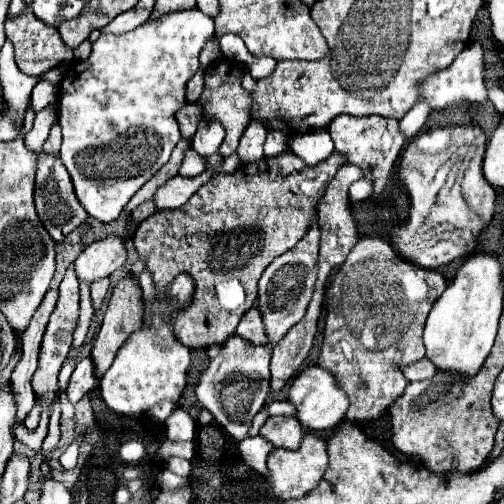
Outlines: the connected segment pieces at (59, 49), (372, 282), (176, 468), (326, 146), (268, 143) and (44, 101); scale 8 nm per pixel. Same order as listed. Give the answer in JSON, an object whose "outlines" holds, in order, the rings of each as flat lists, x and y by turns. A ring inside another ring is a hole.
{"outlines":[[[29,6,21,14,5,22,5,32,7,32,7,38,15,44,17,66,27,76,41,76,43,72,55,68,57,64,67,64,73,60,73,50,65,46,65,42,59,36,59,30,49,24,41,24,41,20,33,16,33,10]],[[381,236,359,238,351,248,345,264,337,270,331,284,325,290,325,338,317,358,317,366,331,370,339,388,349,396,349,410,345,414,351,422,373,422,381,418,389,406,401,398,409,380,403,376,403,366,419,362,425,358,423,346,423,326,433,302,443,294,447,284,437,270,415,266,403,260,389,240],[359,382,365,382,365,388,359,388]],[[169,458,167,460,167,468,183,478,187,478,191,474,191,462,189,460,183,460,183,458]],[[311,130,289,138,289,150,307,166,315,166,333,154,333,140,327,130]],[[269,132,265,140,265,156,281,156,287,152,287,136,281,132]],[[39,80,37,86,33,88,33,94,31,94,31,102,33,102,35,112,43,110,47,104,51,104,55,100,57,100,57,88,53,84,47,84,45,80]]]}

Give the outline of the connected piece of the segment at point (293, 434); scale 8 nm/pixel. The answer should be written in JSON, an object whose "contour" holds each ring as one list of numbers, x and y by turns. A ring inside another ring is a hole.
{"contour":[[275,416,267,418,261,426,259,434,267,438,277,448,291,448,297,450,303,440,303,428,297,418,293,416]]}

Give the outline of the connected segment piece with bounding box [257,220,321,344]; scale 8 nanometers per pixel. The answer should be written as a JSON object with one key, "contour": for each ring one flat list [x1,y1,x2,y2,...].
{"contour":[[317,220,311,222,307,236,303,236,295,248,275,258,269,268,263,272,259,280,259,298,257,304,263,312,263,322,271,344,277,344,291,326,295,326,303,316,311,302,315,280,317,280,317,254,319,254,319,224]]}

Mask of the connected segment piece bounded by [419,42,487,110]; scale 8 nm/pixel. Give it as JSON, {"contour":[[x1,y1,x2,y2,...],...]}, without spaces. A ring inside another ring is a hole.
{"contour":[[479,42,469,44,457,60,445,70,429,76,421,82,421,100,427,100,433,110,441,110,451,104,459,102,483,102,487,100,487,88,485,88,485,64,483,64,483,48]]}

